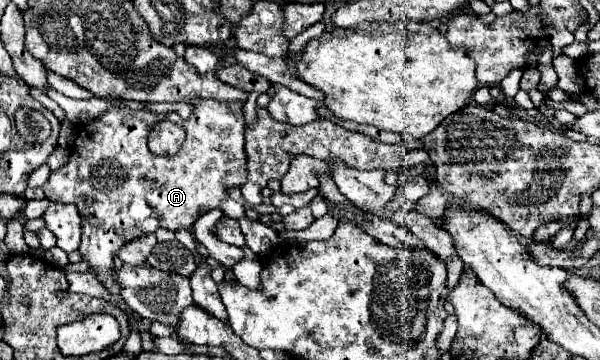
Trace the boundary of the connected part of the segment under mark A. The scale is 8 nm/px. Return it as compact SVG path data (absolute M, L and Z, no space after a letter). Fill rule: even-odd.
M200 100L200 102L196 102L196 110L192 112L192 116L190 116L188 120L182 120L182 118L180 118L178 114L174 114L174 112L168 114L166 118L168 118L170 122L174 122L174 124L178 124L178 126L182 126L182 128L186 130L186 142L184 142L184 146L180 148L180 152L178 152L176 156L154 156L154 154L148 150L148 134L150 134L150 128L152 128L154 122L158 122L158 120L162 120L162 118L158 118L156 114L144 112L144 110L140 110L140 112L132 112L132 110L108 108L102 116L90 120L86 126L78 126L78 128L76 128L76 138L74 138L74 144L72 144L72 150L70 150L70 160L68 160L68 164L62 166L60 170L52 172L50 178L48 178L48 182L42 186L42 190L44 190L46 198L52 200L52 202L74 204L74 206L78 208L78 214L80 214L80 218L82 218L82 244L80 244L80 254L82 254L84 260L90 264L92 274L94 274L94 276L96 276L96 278L98 278L110 292L114 292L114 294L120 292L118 284L114 282L114 270L112 270L112 268L114 268L112 258L116 256L118 248L122 248L122 246L124 246L126 242L130 242L132 238L138 238L138 236L144 236L144 234L154 232L156 228L178 230L180 226L184 226L184 228L192 226L192 224L196 222L196 216L198 216L200 206L218 208L220 202L228 198L228 192L226 192L226 190L228 190L230 186L242 186L242 184L246 182L246 176L248 176L248 174L246 174L246 152L244 152L244 110L242 110L242 108L244 108L244 104L240 104L240 102L232 102L232 104L228 104L228 102L216 102L216 100Z

